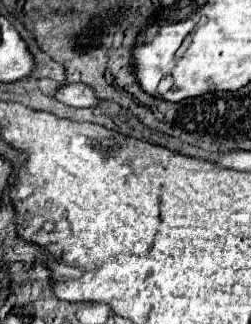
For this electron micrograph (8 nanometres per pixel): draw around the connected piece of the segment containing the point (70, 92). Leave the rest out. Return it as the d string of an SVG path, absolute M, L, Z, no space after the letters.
M84 83L60 85L54 99L64 105L72 105L72 107L92 107L98 103L96 95L92 95L92 91L88 87L84 87Z

